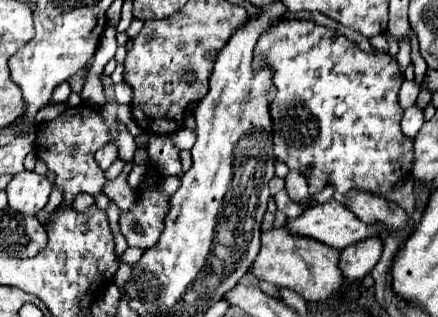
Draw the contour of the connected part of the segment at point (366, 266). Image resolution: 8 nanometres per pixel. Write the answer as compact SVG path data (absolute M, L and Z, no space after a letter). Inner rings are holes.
M372 237L360 243L352 243L340 253L340 269L350 279L362 279L372 271L382 255L382 239Z

